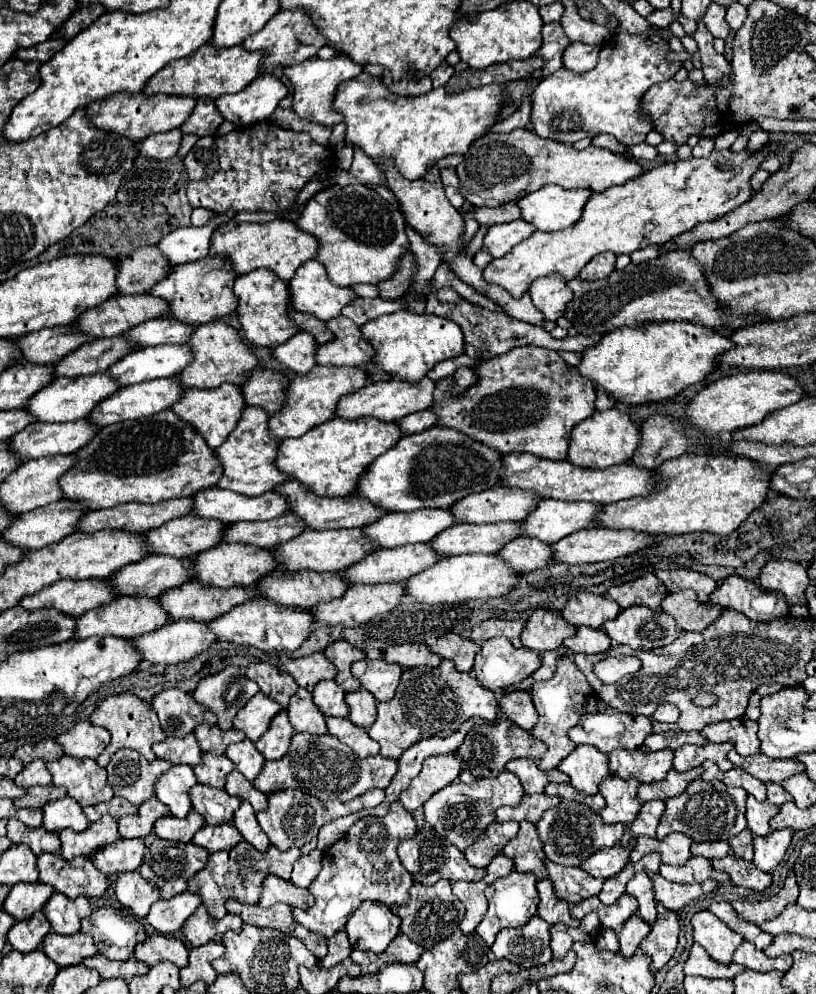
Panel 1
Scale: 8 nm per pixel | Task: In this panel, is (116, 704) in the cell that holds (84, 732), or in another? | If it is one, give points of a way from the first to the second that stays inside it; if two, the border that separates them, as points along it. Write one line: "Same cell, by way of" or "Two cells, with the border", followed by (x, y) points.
Two cells, with the border (88, 720), (89, 723), (92, 723), (93, 725), (108, 729), (110, 733), (109, 744), (105, 747), (105, 750), (96, 759)

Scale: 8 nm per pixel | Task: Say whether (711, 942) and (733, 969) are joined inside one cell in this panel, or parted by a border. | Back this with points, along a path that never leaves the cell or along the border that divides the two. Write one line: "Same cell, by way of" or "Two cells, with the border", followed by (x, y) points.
Two cells, with the border (695, 943), (705, 949), (711, 956), (711, 959), (714, 959), (717, 963), (729, 964), (732, 962)

